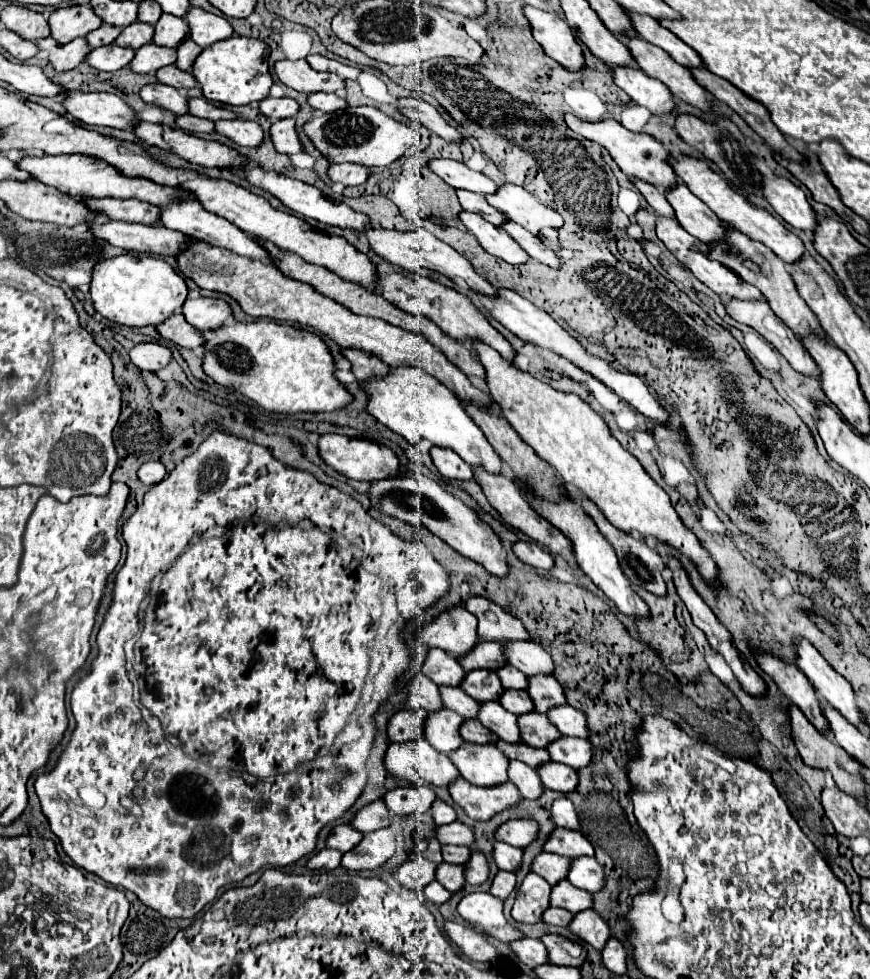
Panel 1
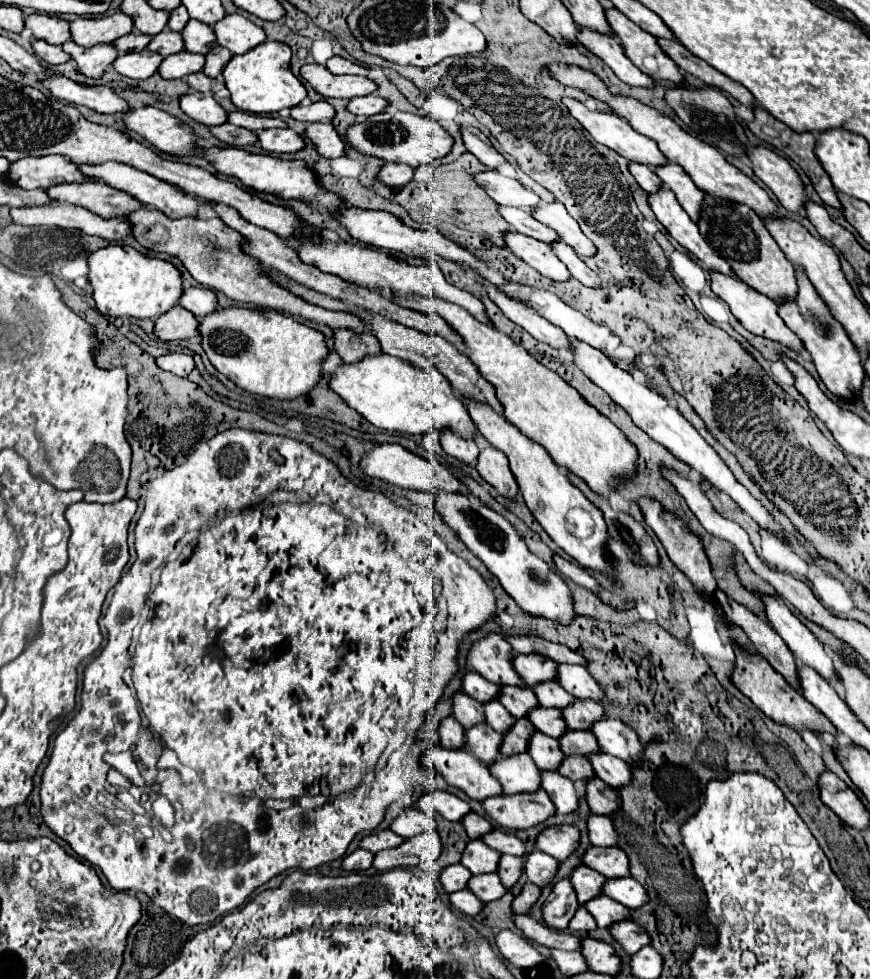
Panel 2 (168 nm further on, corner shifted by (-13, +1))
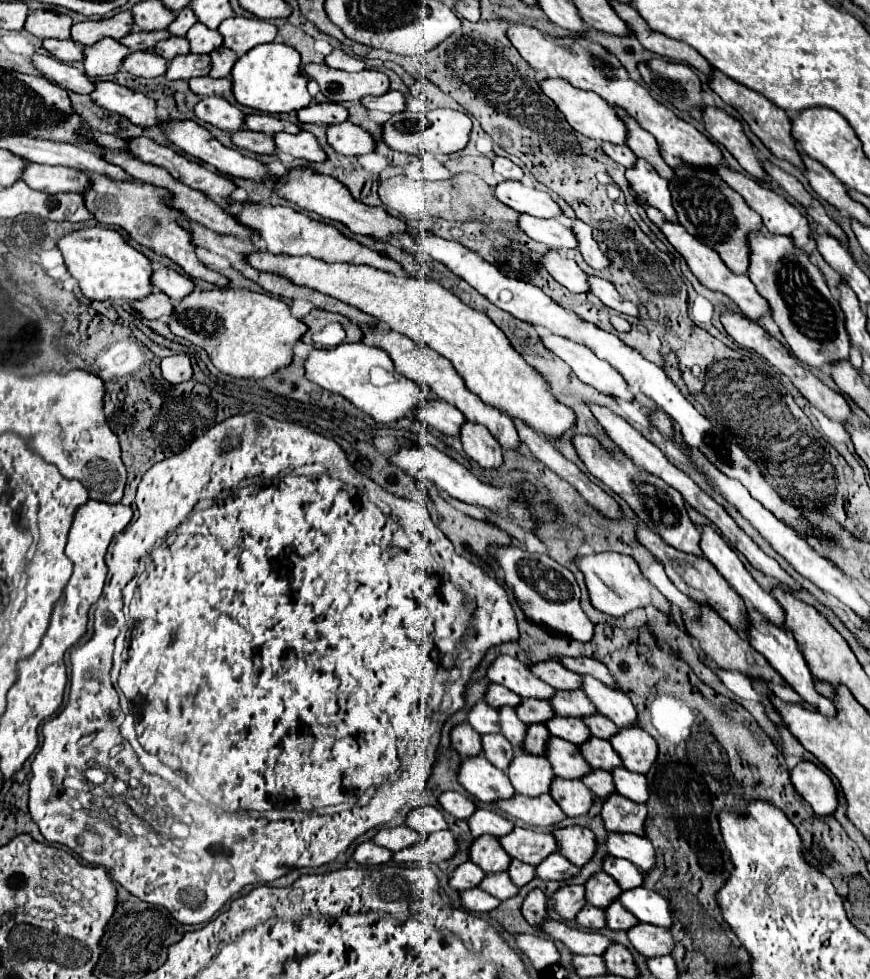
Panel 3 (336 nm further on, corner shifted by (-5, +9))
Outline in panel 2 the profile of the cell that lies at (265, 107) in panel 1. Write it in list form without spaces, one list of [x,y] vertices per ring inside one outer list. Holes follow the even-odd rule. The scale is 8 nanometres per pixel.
[[[320,100],[320,102],[312,102],[308,106],[294,106],[290,108],[290,116],[296,120],[304,120],[304,122],[328,122],[334,118],[334,108]]]

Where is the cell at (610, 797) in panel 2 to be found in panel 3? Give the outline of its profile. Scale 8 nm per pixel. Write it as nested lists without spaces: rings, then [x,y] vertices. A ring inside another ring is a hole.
[[[612,794],[604,800],[602,818],[610,832],[644,836],[644,820],[648,816],[646,804],[636,804],[620,794]]]

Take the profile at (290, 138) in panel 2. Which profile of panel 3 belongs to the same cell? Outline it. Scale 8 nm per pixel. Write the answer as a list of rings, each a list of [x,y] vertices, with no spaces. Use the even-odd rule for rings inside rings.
[[[300,132],[300,134],[274,134],[274,142],[278,150],[288,152],[296,158],[302,158],[306,162],[324,162],[328,156],[320,148],[318,140],[310,132]]]

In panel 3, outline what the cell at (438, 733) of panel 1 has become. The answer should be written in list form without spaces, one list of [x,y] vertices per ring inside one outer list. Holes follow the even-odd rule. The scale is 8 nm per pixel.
[[[486,734],[482,736],[482,746],[484,746],[484,756],[500,770],[508,770],[508,762],[514,758],[514,748],[512,744],[502,736],[502,734]]]

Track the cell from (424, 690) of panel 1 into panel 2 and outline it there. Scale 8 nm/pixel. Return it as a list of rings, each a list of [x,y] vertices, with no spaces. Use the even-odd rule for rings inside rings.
[[[462,690],[452,694],[452,718],[456,718],[462,726],[474,726],[484,722],[484,710],[482,704],[464,694]]]

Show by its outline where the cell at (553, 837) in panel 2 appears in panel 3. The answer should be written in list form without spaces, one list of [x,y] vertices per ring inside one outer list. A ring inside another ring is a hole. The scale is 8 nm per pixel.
[[[568,826],[562,830],[554,830],[554,836],[558,838],[560,854],[566,856],[576,866],[586,866],[594,852],[596,852],[596,836],[592,830],[582,826]]]

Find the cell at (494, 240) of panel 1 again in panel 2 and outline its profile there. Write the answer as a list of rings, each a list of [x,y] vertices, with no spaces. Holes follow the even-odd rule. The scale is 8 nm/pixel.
[[[504,232],[504,242],[506,248],[524,260],[528,266],[538,270],[542,276],[550,280],[568,280],[570,272],[566,266],[552,254],[550,246],[546,242],[540,242],[536,238],[518,234],[518,232]]]

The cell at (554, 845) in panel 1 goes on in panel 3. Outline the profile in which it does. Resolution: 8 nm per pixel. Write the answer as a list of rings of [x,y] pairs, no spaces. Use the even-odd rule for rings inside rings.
[[[608,856],[604,860],[604,872],[608,876],[612,876],[622,890],[632,890],[636,886],[644,884],[644,876],[640,870],[636,870],[636,866],[632,866],[632,862],[622,860],[622,858],[612,858]]]

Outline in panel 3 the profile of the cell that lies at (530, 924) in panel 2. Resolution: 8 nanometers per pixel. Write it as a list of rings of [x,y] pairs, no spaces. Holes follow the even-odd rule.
[[[556,920],[544,922],[542,932],[546,932],[554,940],[560,940],[562,944],[566,944],[574,954],[584,954],[584,956],[588,956],[588,954],[602,956],[604,950],[608,950],[608,946],[612,944],[612,940],[604,934],[570,928],[570,926],[556,922]]]

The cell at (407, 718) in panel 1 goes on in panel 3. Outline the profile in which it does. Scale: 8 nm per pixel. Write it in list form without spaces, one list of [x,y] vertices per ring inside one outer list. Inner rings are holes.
[[[460,724],[452,730],[452,744],[460,756],[478,756],[480,754],[480,734],[468,724]]]

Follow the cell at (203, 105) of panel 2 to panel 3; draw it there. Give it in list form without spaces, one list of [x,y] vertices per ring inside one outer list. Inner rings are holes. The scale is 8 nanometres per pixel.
[[[202,98],[198,104],[196,104],[196,116],[220,130],[226,130],[226,132],[238,132],[238,130],[244,130],[244,112],[238,108],[238,106],[232,106],[228,104],[224,98]]]

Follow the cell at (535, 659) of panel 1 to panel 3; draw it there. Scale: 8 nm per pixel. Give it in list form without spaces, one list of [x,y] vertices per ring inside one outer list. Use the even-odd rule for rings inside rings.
[[[584,676],[584,688],[586,696],[594,702],[600,714],[610,718],[618,728],[620,726],[638,726],[636,722],[636,710],[632,706],[632,700],[618,690],[610,690],[600,680],[592,676]]]

